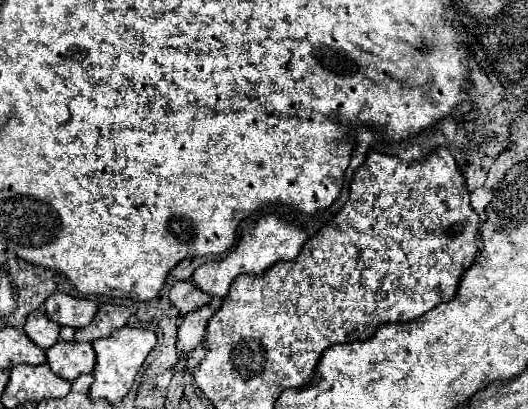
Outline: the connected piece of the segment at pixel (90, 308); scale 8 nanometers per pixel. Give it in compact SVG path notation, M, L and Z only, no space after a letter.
M53 294L45 300L45 314L49 320L59 326L83 328L87 326L97 312L97 304L93 300L73 298L69 294Z

